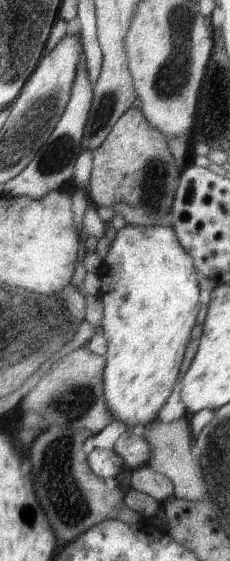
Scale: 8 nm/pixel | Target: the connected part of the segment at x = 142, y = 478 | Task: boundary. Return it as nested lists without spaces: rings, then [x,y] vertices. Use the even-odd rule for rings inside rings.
[[[149,464],[132,470],[131,485],[133,489],[157,499],[159,503],[174,496],[174,485],[171,479],[163,473],[153,471]]]

